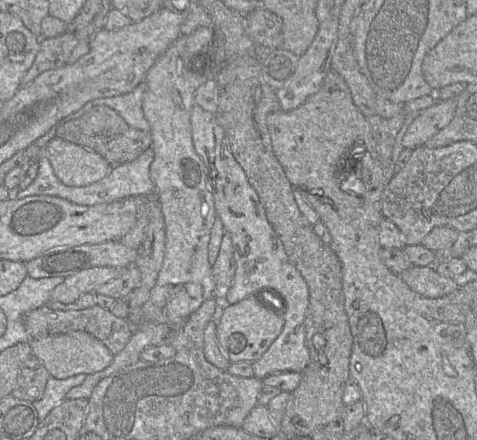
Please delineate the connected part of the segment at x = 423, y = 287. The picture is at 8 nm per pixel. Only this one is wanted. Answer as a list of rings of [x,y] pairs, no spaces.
[[[413,265],[399,277],[411,290],[426,298],[441,298],[459,287],[454,279],[442,276],[432,266]]]

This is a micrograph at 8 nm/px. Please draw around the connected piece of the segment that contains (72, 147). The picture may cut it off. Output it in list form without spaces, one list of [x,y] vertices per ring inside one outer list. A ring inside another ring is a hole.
[[[56,137],[47,143],[45,153],[57,178],[70,187],[91,185],[112,169],[100,154]]]

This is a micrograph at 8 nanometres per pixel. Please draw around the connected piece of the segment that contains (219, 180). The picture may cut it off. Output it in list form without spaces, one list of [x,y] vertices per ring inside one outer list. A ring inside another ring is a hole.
[[[194,105],[190,124],[196,153],[206,167],[214,206],[225,232],[232,239],[235,276],[226,296],[228,303],[235,304],[255,293],[262,293],[273,304],[273,294],[283,300],[284,327],[262,357],[253,362],[254,376],[263,379],[275,373],[303,372],[309,363],[306,344],[305,317],[309,306],[309,288],[301,273],[289,260],[283,243],[267,219],[265,208],[255,189],[229,149],[223,127],[215,113]]]

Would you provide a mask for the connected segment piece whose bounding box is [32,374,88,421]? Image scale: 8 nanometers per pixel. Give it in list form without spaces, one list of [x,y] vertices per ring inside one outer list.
[[[78,374],[65,379],[58,379],[50,375],[43,397],[32,402],[37,409],[40,421],[44,420],[53,408],[66,399],[66,394],[71,388],[82,384],[87,375]]]

